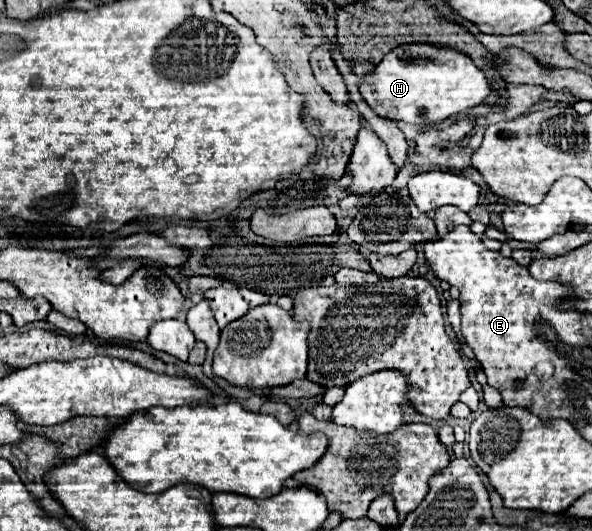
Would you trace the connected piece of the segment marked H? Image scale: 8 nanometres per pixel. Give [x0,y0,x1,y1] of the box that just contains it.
[360,43,492,123]

